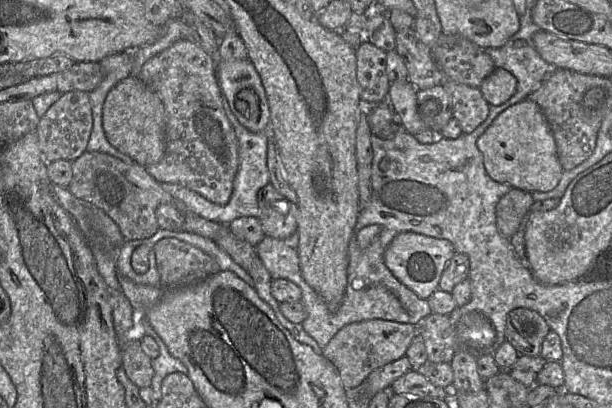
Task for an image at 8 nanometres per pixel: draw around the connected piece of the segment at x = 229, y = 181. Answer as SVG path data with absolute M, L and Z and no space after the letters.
M180 39L148 60L139 78L161 98L165 109L164 157L145 167L158 183L184 186L210 202L226 205L238 171L238 140L224 109L215 60L198 44Z

